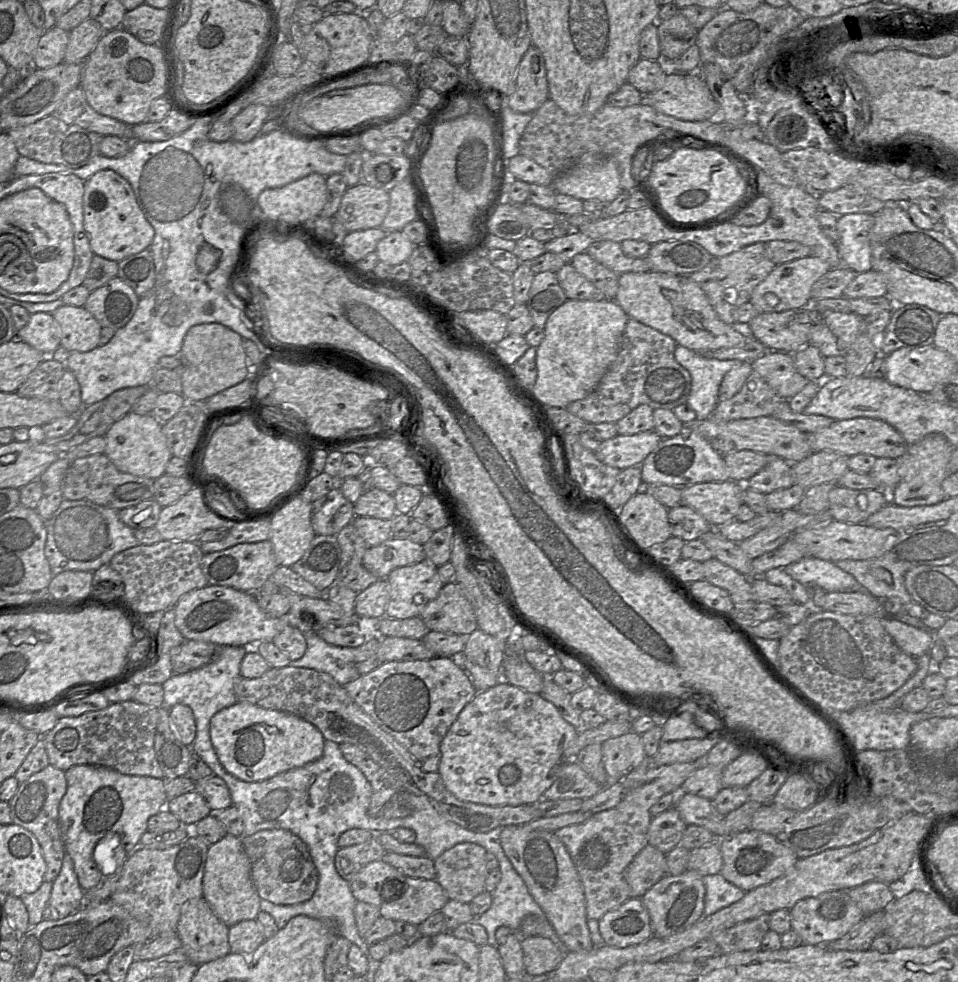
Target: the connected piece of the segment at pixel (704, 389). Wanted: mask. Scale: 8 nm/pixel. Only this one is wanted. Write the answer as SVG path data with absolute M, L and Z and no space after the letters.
M680 345L675 347L674 358L691 376L687 406L696 413L696 420L709 418L719 401L719 389L724 375L742 361L705 358Z

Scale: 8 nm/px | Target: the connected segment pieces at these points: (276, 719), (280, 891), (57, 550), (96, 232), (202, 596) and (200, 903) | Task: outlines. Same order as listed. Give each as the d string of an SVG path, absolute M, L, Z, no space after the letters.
M236 702L215 713L210 719L210 739L223 768L244 782L264 781L317 761L323 755L325 742L310 722L248 702Z
M284 829L261 830L242 838L250 861L250 873L258 895L278 905L292 905L312 898L318 884L318 871L307 845Z
M64 499L58 509L45 522L46 542L44 554L52 576L64 571L94 572L112 557L126 549L140 545L134 529L119 518L119 510L95 504L89 500Z
M100 170L85 180L83 225L92 252L116 262L149 248L155 233L140 209L130 183L114 170Z
M207 585L183 594L175 606L175 625L186 640L200 640L216 645L255 646L272 641L287 626L288 613L270 617L259 607L255 596L229 586Z
M203 896L183 904L177 934L182 943L181 950L192 963L200 966L229 954L228 933L229 927L217 917Z

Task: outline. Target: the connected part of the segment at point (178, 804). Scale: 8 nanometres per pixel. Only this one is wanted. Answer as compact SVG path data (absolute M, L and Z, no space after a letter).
M197 791L182 794L168 800L166 810L175 815L181 823L194 826L211 814L211 809L204 797Z

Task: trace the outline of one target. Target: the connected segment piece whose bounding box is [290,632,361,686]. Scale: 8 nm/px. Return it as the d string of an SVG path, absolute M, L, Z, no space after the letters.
M316 632L303 633L307 643L306 651L300 659L291 661L290 666L325 672L342 686L361 676L354 663L356 648L331 645Z

